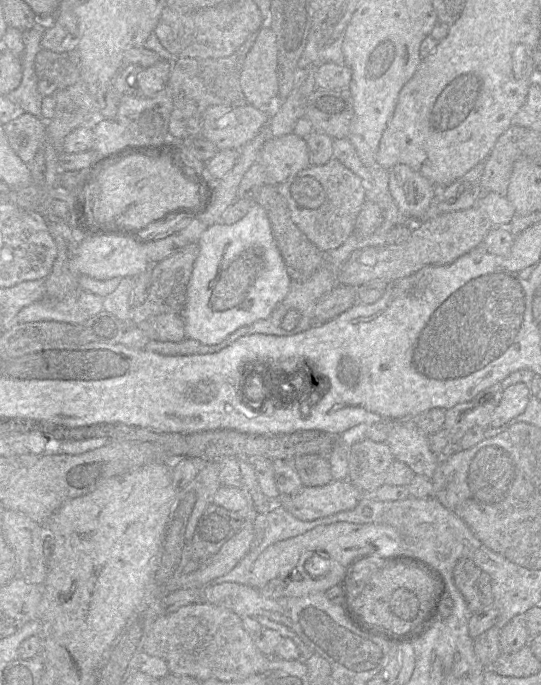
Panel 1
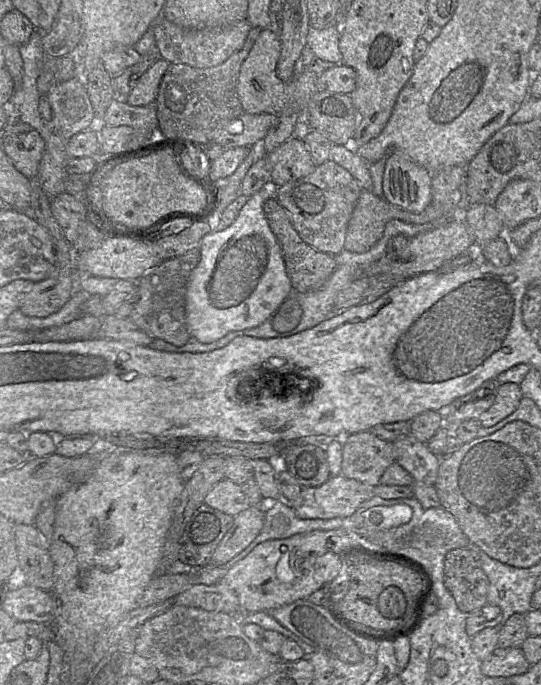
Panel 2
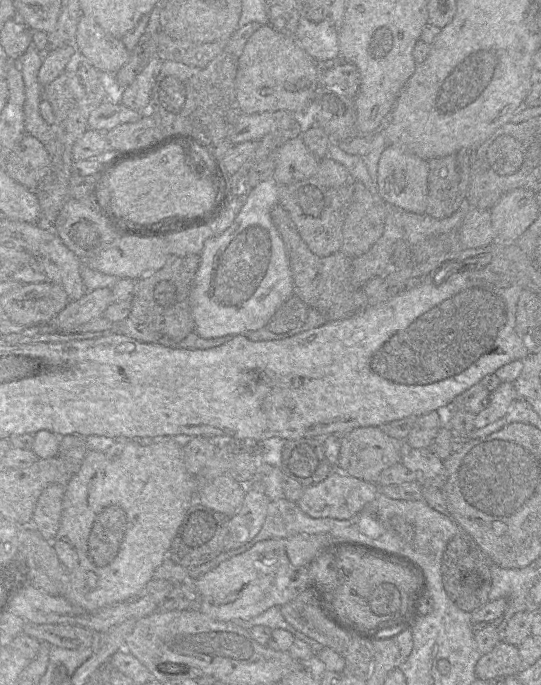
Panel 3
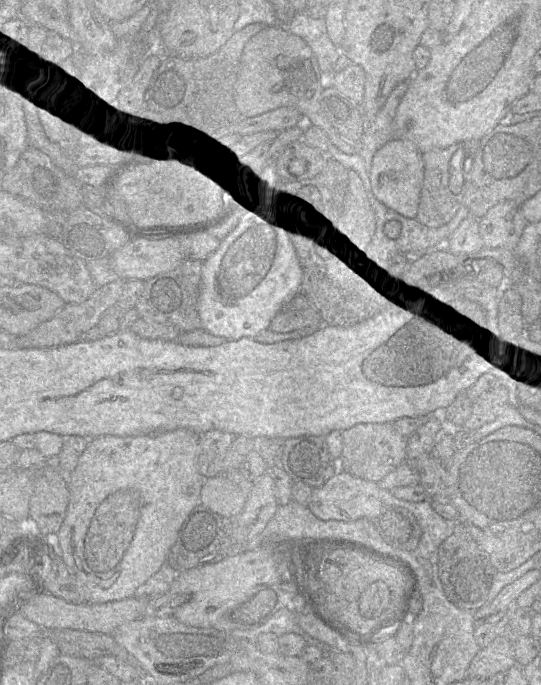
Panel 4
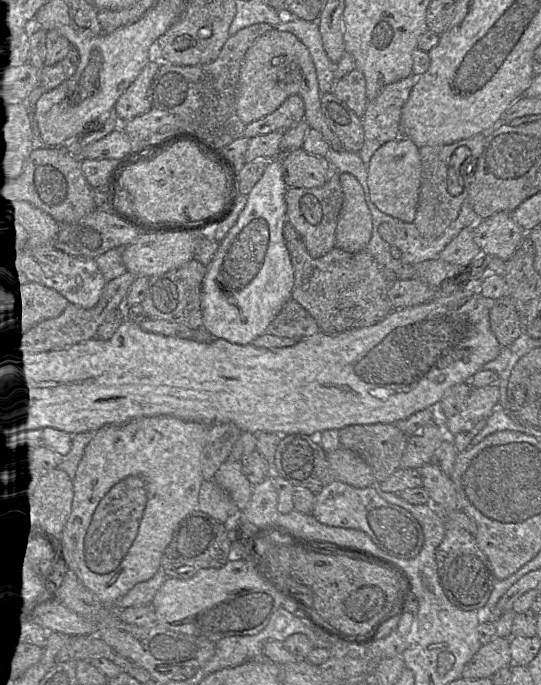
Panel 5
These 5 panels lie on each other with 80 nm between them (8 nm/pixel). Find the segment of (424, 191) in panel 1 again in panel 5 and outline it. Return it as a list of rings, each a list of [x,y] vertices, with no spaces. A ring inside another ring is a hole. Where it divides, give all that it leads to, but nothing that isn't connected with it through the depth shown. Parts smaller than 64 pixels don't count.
[[[400,137],[383,144],[371,157],[367,173],[369,196],[373,204],[391,217],[406,223],[413,222],[421,184],[421,159],[415,143]]]

